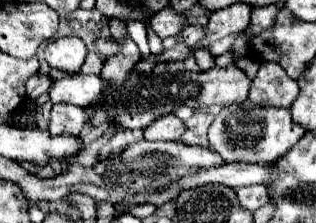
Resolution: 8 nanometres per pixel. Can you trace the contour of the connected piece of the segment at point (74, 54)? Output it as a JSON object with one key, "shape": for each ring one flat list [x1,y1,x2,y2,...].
{"shape":[[67,36,67,38,57,38,51,40,45,48,45,60,51,68,65,70,69,74,79,72,87,56,85,42,77,36]]}

